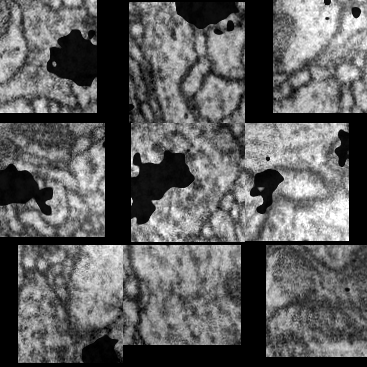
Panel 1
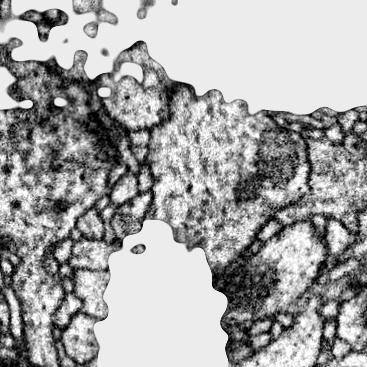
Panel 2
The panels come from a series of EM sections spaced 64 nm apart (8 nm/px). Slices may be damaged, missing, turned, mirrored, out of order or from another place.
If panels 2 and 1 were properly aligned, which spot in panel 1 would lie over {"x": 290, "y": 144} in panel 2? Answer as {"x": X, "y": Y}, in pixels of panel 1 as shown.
{"x": 11, "y": 11}

